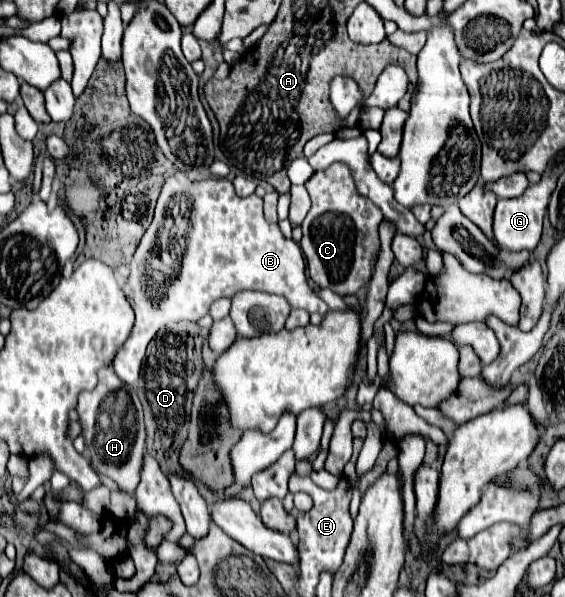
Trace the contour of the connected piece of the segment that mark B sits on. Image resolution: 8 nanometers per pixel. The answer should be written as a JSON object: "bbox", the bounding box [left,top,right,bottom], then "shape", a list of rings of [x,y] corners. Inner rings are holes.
{"bbox":[113,172,329,386],"shape":[[[181,172],[169,176],[161,188],[153,222],[131,258],[131,274],[125,284],[125,296],[135,310],[135,328],[113,360],[115,374],[125,384],[133,386],[139,380],[145,364],[145,348],[163,326],[181,320],[197,322],[207,314],[213,300],[231,298],[239,290],[263,290],[279,294],[287,298],[291,308],[305,308],[309,314],[325,314],[325,310],[329,310],[327,304],[307,284],[305,258],[299,244],[285,238],[277,224],[269,224],[263,218],[263,200],[259,196],[251,194],[247,198],[239,198],[233,190],[233,184],[225,178],[189,182],[189,178]],[[181,193],[193,200],[189,240],[186,241],[183,252],[182,267],[170,278],[167,298],[163,302],[153,302],[145,292],[145,284],[149,278],[147,260],[157,256],[157,230],[163,226],[164,216],[169,211],[174,196]]]}

